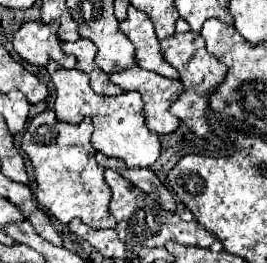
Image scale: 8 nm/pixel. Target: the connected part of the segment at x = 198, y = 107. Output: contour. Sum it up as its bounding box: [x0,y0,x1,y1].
[160,31,226,148]

